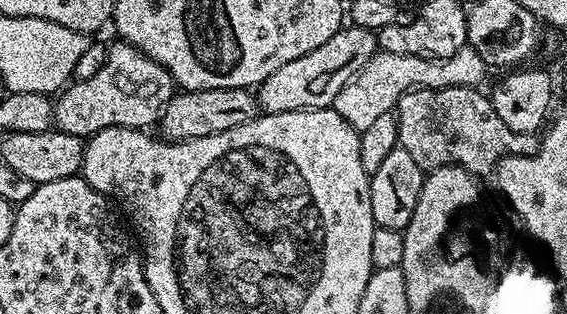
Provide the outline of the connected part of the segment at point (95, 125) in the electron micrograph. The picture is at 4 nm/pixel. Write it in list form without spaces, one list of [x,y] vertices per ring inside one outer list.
[[[118,39],[115,40],[115,42],[114,46],[111,44],[109,48],[107,48],[104,67],[100,67],[100,71],[96,71],[96,75],[92,75],[89,79],[84,79],[83,81],[74,81],[73,83],[67,84],[66,88],[57,94],[56,100],[54,101],[54,125],[56,126],[57,132],[89,139],[92,134],[104,131],[108,127],[124,127],[125,129],[140,129],[146,131],[151,128],[149,125],[152,124],[153,121],[155,124],[155,122],[161,118],[164,107],[172,100],[176,92],[172,75],[164,67],[160,67],[160,63],[156,63],[148,55],[144,55],[139,49],[129,45],[127,41]]]

